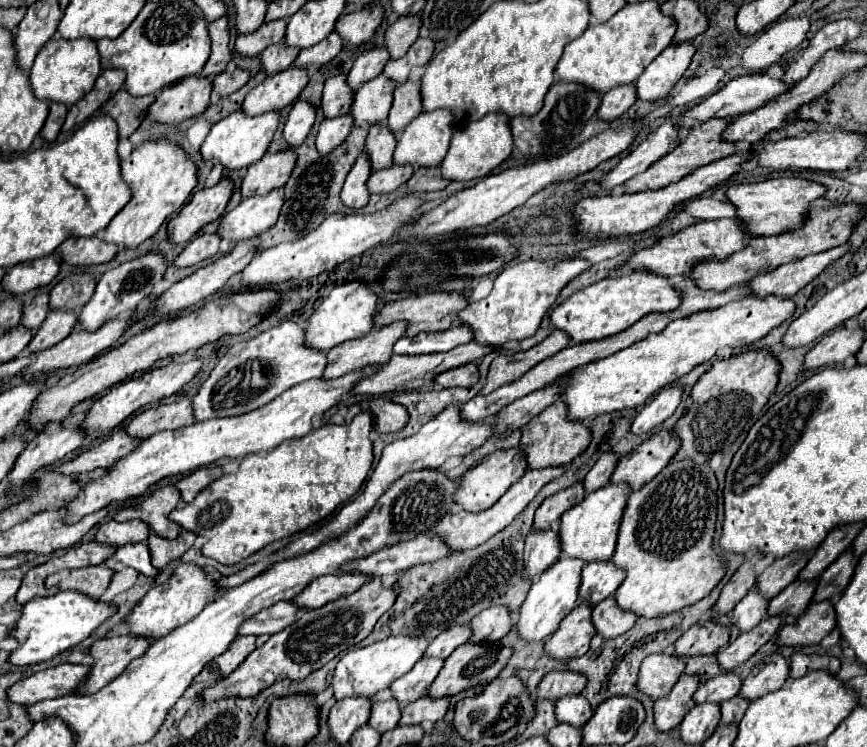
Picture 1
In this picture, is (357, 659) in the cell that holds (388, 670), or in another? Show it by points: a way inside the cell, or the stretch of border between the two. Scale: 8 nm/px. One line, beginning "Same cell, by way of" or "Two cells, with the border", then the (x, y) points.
Same cell, by way of (373, 671)

